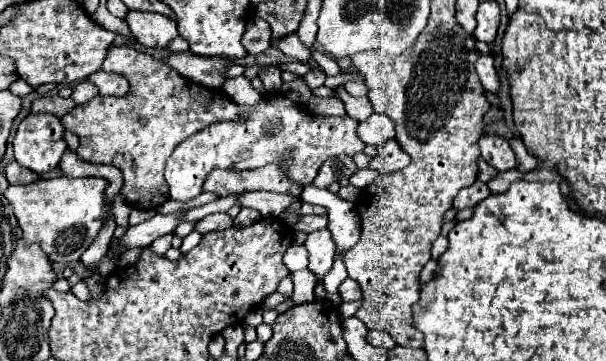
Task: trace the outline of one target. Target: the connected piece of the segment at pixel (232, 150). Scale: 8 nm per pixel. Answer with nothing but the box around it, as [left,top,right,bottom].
[166,94,364,202]

